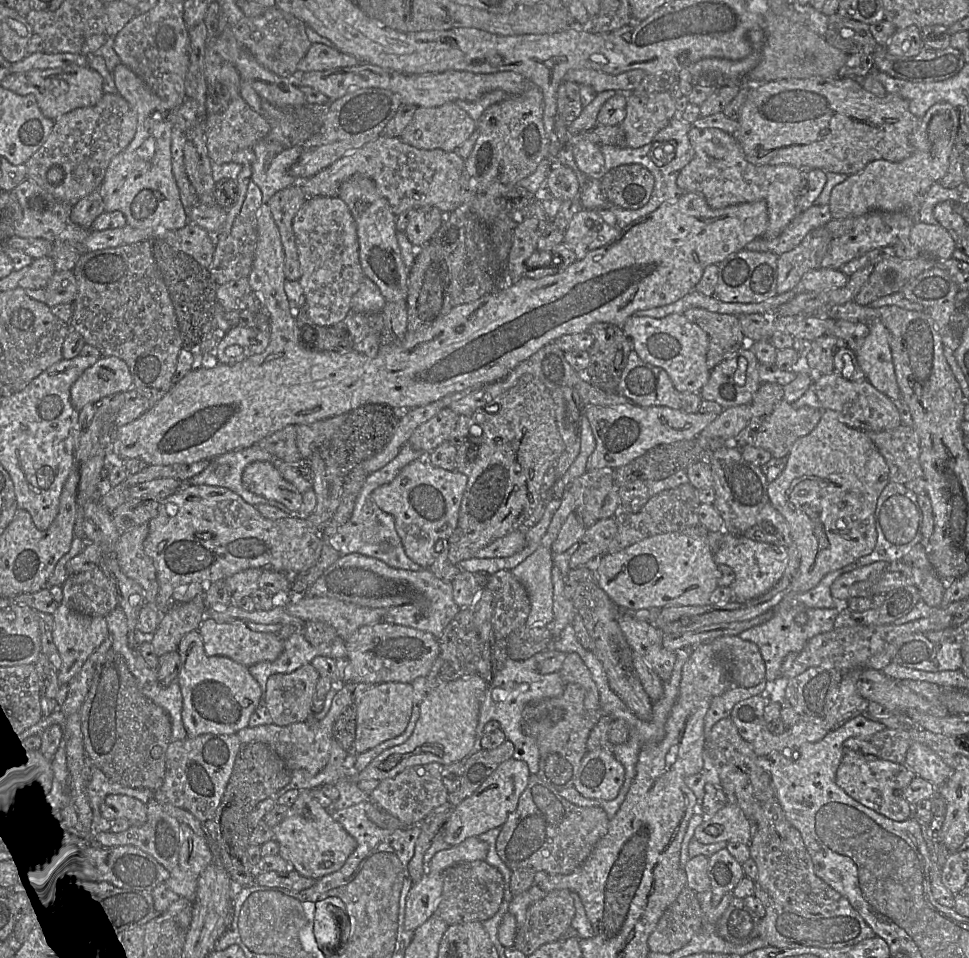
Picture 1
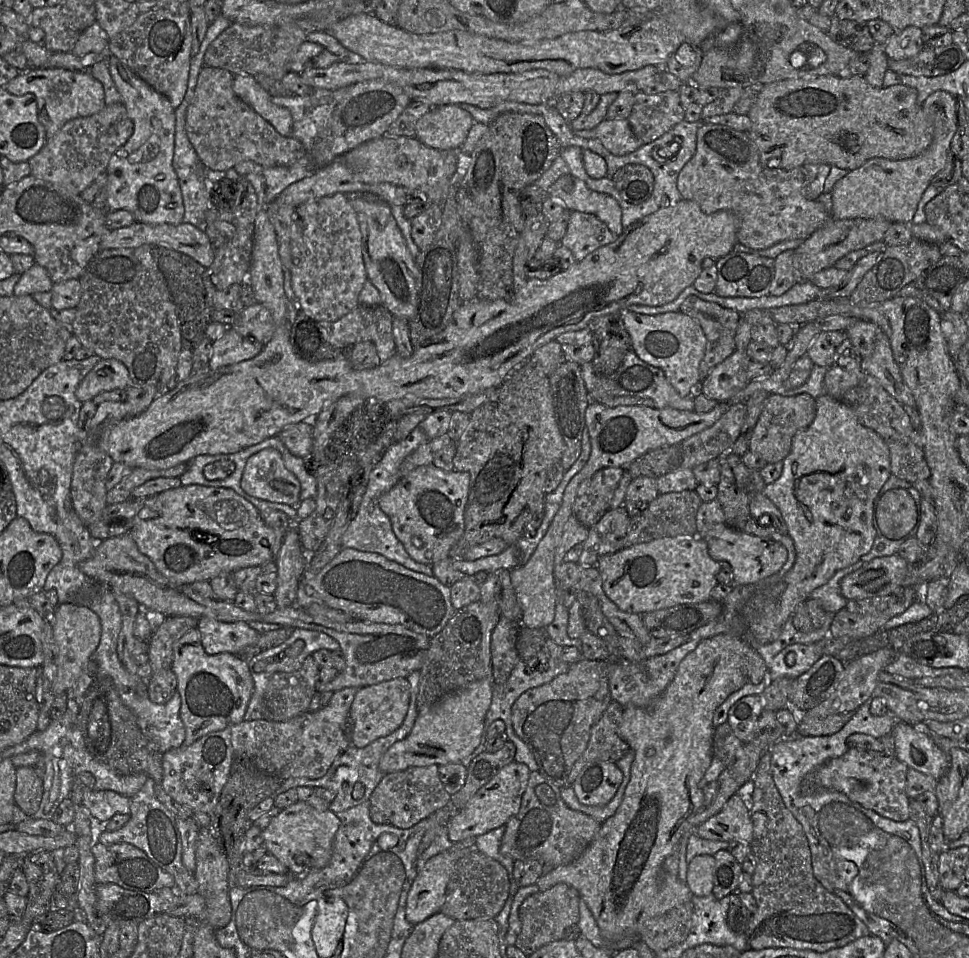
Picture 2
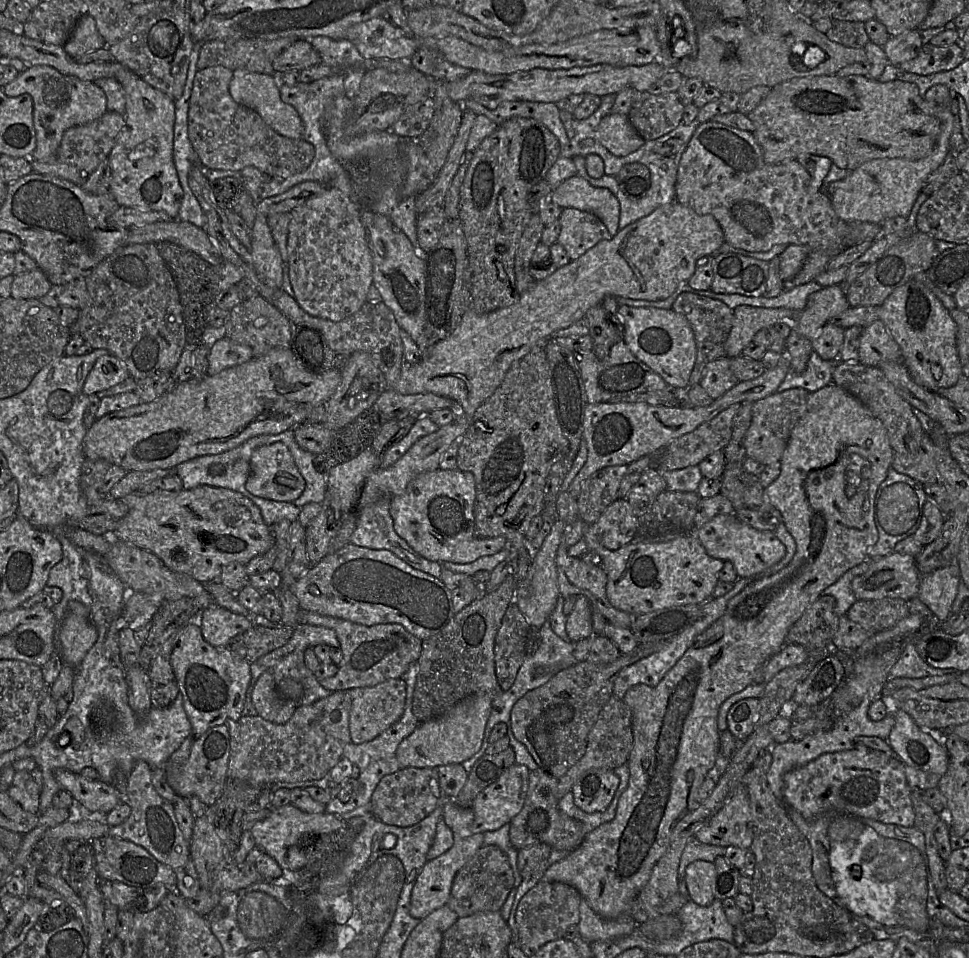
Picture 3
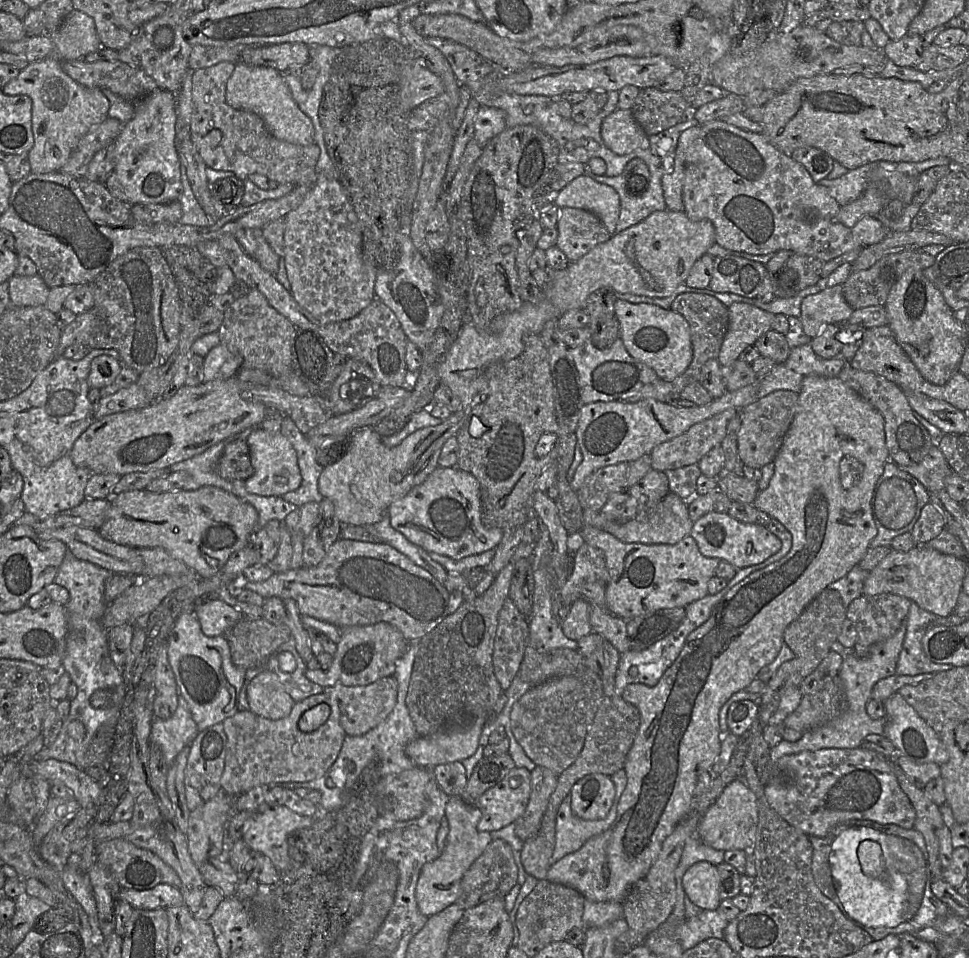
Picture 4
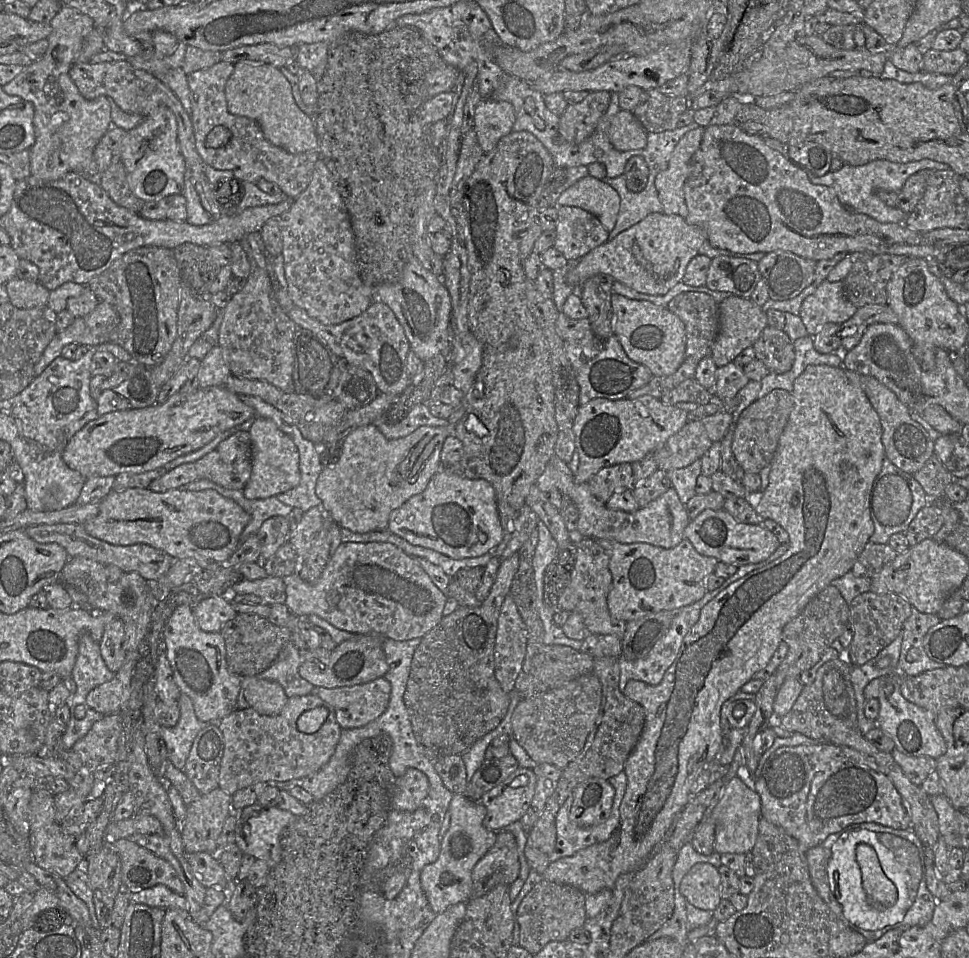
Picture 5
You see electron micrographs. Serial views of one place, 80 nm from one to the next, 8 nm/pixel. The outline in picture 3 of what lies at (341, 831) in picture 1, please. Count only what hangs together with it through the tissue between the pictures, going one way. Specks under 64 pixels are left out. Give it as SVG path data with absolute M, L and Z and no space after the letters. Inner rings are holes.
M291 804L281 806L279 808L270 806L265 809L270 809L269 815L264 820L255 823L250 831L254 837L256 847L260 847L266 854L275 859L279 866L283 869L285 874L298 873L305 867L307 863L306 855L304 853L304 850L301 848L302 839L304 839L305 837L326 836L339 830L346 824L346 822L341 819L341 817L335 814L330 814L327 812L318 814L306 813Z

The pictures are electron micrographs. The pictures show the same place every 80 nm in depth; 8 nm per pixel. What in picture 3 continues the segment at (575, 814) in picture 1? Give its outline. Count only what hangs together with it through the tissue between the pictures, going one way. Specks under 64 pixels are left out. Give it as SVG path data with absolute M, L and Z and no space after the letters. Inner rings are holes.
M540 768L530 771L524 806L510 821L510 842L518 851L531 845L544 843L552 849L571 853L582 844L588 834L587 827L581 821L571 818L559 810L558 781L557 778Z

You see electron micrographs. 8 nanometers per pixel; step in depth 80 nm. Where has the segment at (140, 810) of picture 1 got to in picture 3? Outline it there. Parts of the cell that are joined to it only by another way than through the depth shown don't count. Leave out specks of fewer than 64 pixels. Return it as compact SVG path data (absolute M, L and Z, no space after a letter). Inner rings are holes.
M58 768L54 777L60 787L71 794L76 805L87 816L105 818L105 816L124 801L119 791L110 784L100 780L92 781L80 773L73 773Z

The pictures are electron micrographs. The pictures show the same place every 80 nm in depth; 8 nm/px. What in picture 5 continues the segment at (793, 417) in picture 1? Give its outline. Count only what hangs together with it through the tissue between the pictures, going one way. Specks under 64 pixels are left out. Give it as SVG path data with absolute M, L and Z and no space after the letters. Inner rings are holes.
M773 389L742 411L734 428L732 451L745 473L759 473L770 464L793 406L794 399L790 392L785 389Z

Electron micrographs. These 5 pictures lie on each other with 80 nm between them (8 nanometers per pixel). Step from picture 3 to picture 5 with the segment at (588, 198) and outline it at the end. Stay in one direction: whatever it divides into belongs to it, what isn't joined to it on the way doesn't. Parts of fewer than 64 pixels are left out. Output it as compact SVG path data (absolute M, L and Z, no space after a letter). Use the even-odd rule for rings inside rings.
M587 175L555 195L555 205L580 207L595 215L610 232L617 221L620 197L609 184Z

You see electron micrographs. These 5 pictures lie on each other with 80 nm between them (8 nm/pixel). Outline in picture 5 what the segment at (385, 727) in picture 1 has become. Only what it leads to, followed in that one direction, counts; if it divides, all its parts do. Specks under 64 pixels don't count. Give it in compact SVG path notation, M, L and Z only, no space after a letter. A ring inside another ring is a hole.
M383 676L354 686L314 686L311 694L333 706L336 720L342 729L353 729L367 725L386 711L390 701L391 684Z

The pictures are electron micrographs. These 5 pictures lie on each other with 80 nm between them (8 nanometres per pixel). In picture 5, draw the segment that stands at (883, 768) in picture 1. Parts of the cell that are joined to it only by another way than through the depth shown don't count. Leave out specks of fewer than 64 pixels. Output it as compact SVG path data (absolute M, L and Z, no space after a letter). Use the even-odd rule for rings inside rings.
M819 743L814 745L801 744L798 746L779 747L769 756L766 756L766 754L763 753L759 765L753 774L753 789L758 793L761 800L761 816L771 823L782 827L788 834L796 838L799 845L806 852L812 847L821 844L829 835L843 831L853 824L874 822L883 826L902 830L910 829L911 827L910 809L890 778L876 770L861 752L848 746L839 746L831 743Z

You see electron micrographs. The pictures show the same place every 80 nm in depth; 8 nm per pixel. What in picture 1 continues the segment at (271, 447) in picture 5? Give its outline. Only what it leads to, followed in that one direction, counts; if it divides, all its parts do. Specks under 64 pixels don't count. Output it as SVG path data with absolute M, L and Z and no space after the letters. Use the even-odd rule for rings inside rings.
M254 461L246 466L242 474L246 489L269 500L281 502L295 513L303 503L302 493L285 480L279 470L268 461Z

